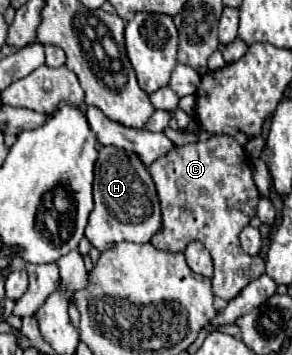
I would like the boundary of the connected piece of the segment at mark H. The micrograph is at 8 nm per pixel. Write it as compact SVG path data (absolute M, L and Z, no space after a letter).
M98 145L94 171L94 209L86 225L86 237L90 243L98 251L120 241L148 243L152 235L160 231L160 203L146 165L130 151Z

